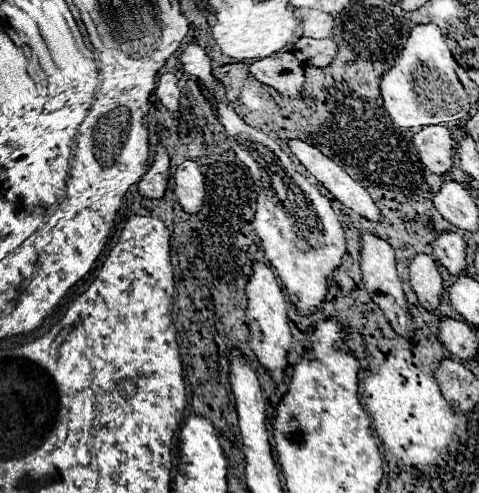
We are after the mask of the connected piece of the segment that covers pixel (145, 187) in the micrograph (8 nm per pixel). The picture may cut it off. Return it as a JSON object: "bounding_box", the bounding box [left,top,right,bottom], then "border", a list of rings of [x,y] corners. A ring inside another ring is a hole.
{"bounding_box":[137,143,169,199],"border":[[[157,143],[151,169],[141,177],[137,189],[147,199],[161,199],[169,183],[169,153],[163,143]]]}

